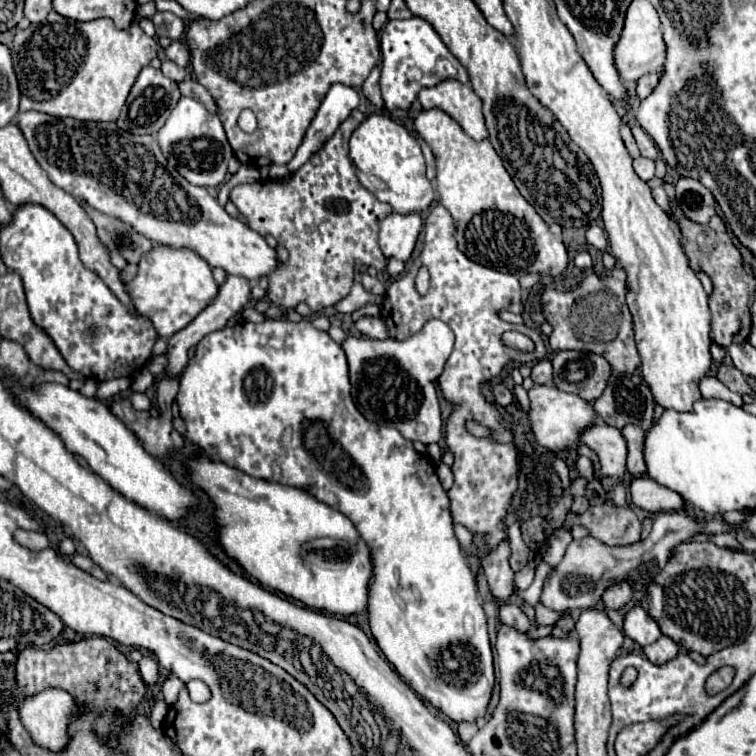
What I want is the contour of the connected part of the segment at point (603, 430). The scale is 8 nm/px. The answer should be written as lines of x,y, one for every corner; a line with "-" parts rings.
597,422
583,432
581,440
599,456
601,476
607,476
615,482
625,476
627,442
617,428
607,426
605,422

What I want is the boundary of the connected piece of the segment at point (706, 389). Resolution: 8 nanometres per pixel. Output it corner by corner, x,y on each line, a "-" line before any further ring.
705,376
701,380
701,394
703,398
717,398
717,400
725,400
725,402
731,402
733,406
743,406
743,400
737,392
731,392
725,384
721,384
717,378
711,378
711,376

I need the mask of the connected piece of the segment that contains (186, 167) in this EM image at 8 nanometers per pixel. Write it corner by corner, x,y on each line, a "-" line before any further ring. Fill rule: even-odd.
181,96
179,104
159,130
157,140
169,166
173,166
187,182
203,188
217,188
225,182
227,164
233,150
227,142
221,120
215,114
209,114
201,102

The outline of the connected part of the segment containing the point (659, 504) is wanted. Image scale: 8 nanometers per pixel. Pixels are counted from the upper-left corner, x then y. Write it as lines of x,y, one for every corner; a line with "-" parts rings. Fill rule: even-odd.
645,476
631,480
631,500
645,512
669,512
683,508
683,498
677,492

